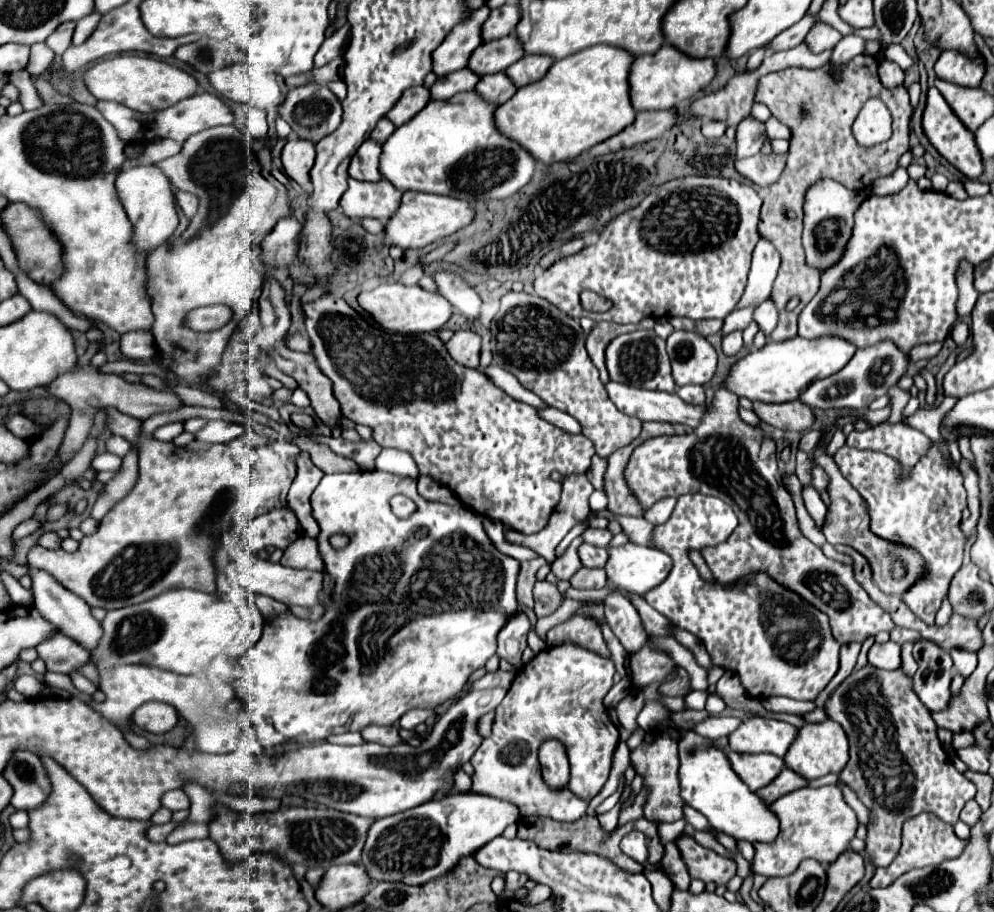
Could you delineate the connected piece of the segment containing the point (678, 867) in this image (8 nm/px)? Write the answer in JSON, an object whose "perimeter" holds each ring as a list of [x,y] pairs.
{"perimeter":[[[667,842],[665,844],[665,856],[663,856],[663,870],[667,872],[667,876],[673,880],[673,884],[679,888],[679,890],[687,890],[689,884],[691,884],[691,876],[689,876],[689,870],[681,858],[681,852],[673,842]]]}

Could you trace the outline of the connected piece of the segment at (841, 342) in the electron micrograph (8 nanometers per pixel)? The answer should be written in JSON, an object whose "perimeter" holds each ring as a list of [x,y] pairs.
{"perimeter":[[[825,336],[815,340],[793,338],[785,342],[767,342],[763,350],[751,350],[739,360],[725,380],[725,388],[737,396],[761,402],[789,402],[797,400],[799,394],[815,380],[823,380],[839,372],[855,354],[857,346],[839,336]]]}

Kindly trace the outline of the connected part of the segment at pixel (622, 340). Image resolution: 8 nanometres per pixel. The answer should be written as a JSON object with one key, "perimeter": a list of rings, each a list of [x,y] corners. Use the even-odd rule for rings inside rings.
{"perimeter":[[[635,330],[613,338],[605,350],[605,362],[613,382],[621,382],[645,390],[675,392],[675,382],[671,378],[671,364],[665,352],[665,340],[659,338],[655,330]]]}

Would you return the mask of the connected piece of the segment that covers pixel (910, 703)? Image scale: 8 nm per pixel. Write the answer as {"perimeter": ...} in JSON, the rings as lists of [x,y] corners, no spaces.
{"perimeter":[[[865,666],[839,684],[839,688],[827,700],[825,708],[829,718],[839,722],[849,736],[851,760],[839,778],[857,792],[859,800],[867,808],[871,808],[871,822],[865,844],[875,866],[889,866],[893,862],[901,848],[901,830],[907,818],[913,818],[921,812],[933,812],[943,822],[951,826],[957,824],[961,808],[975,798],[977,790],[971,780],[967,780],[961,772],[955,770],[953,762],[943,750],[943,744],[937,738],[937,726],[929,710],[915,696],[911,688],[911,678],[907,678],[901,670],[887,672],[877,670],[873,666]]]}

